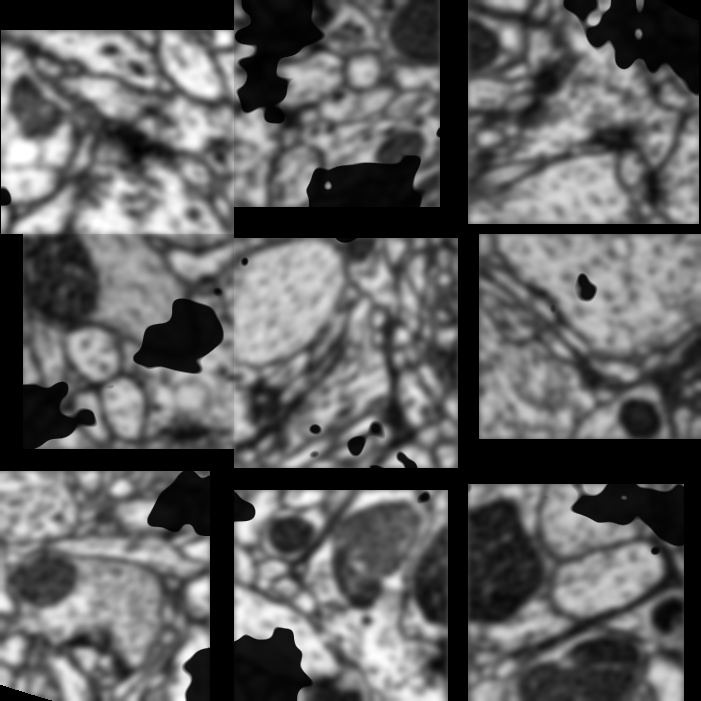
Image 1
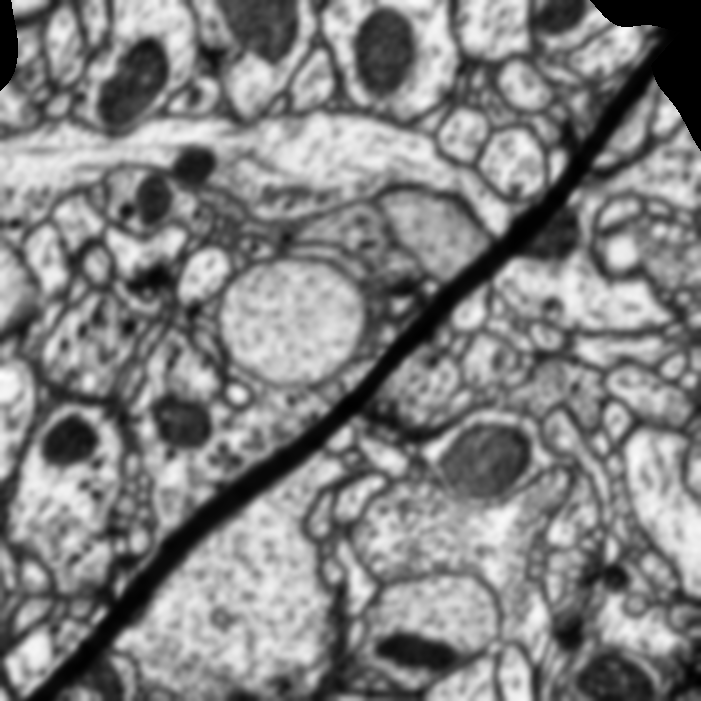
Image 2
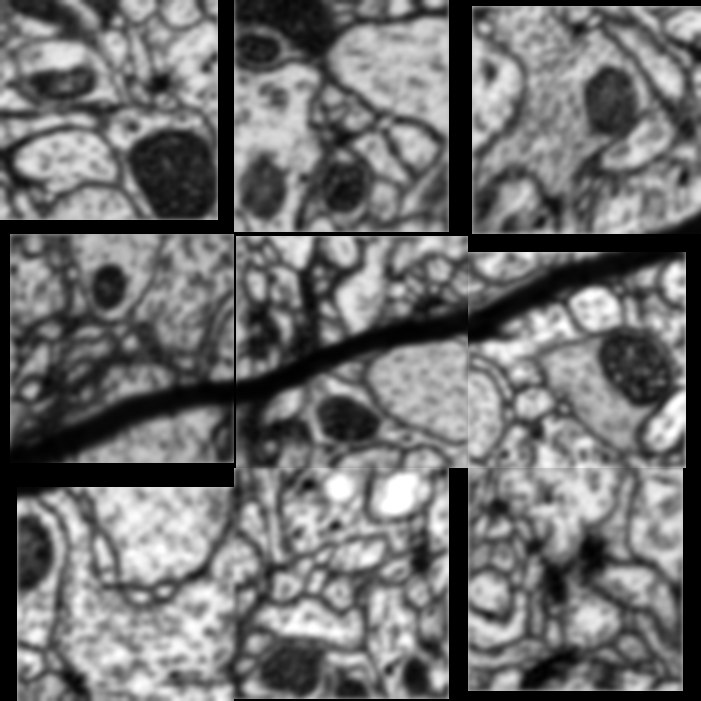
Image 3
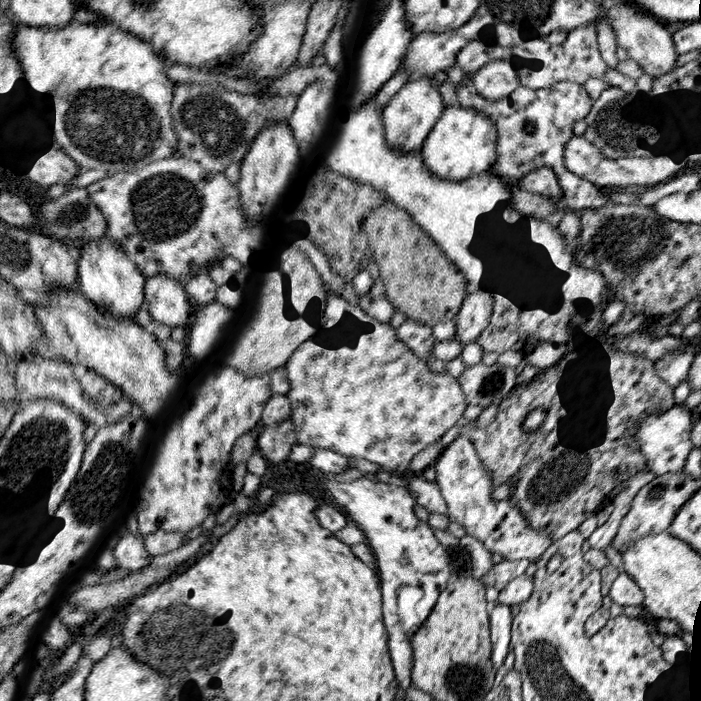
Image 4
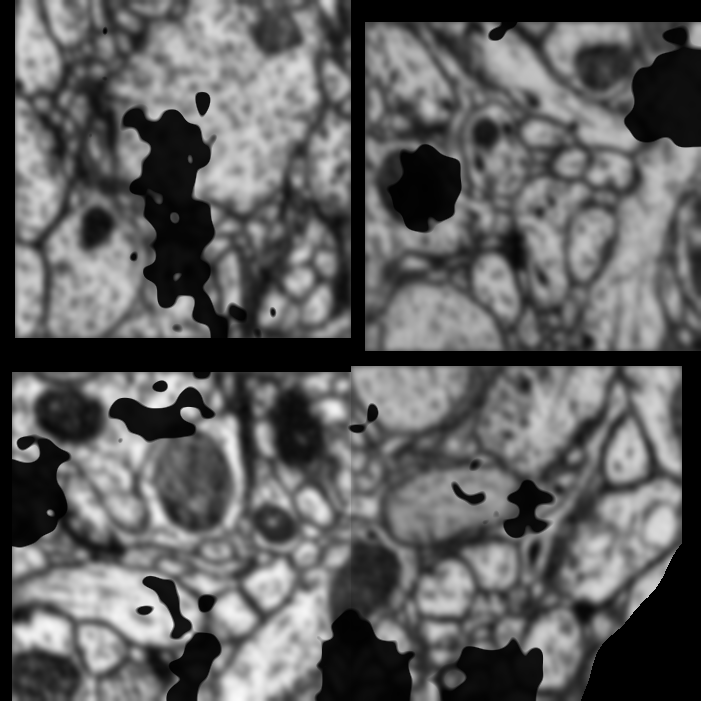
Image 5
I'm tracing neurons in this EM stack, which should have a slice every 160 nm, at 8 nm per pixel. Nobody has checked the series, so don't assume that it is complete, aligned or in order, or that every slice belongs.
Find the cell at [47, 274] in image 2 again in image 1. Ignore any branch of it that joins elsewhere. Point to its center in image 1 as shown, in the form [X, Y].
[364, 71]

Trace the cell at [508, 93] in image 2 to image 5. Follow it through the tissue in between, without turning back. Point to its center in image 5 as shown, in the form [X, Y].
[506, 634]

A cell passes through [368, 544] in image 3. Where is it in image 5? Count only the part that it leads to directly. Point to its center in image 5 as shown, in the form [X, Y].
[496, 163]

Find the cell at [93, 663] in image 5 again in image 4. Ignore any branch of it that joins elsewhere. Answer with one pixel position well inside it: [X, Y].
[656, 505]

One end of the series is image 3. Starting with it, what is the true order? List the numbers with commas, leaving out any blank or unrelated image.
3, 1, 5, 2, 4

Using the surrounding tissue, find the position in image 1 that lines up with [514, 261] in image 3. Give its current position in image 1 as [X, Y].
[130, 506]

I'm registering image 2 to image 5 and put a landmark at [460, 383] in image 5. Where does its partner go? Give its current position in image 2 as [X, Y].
[274, 252]

